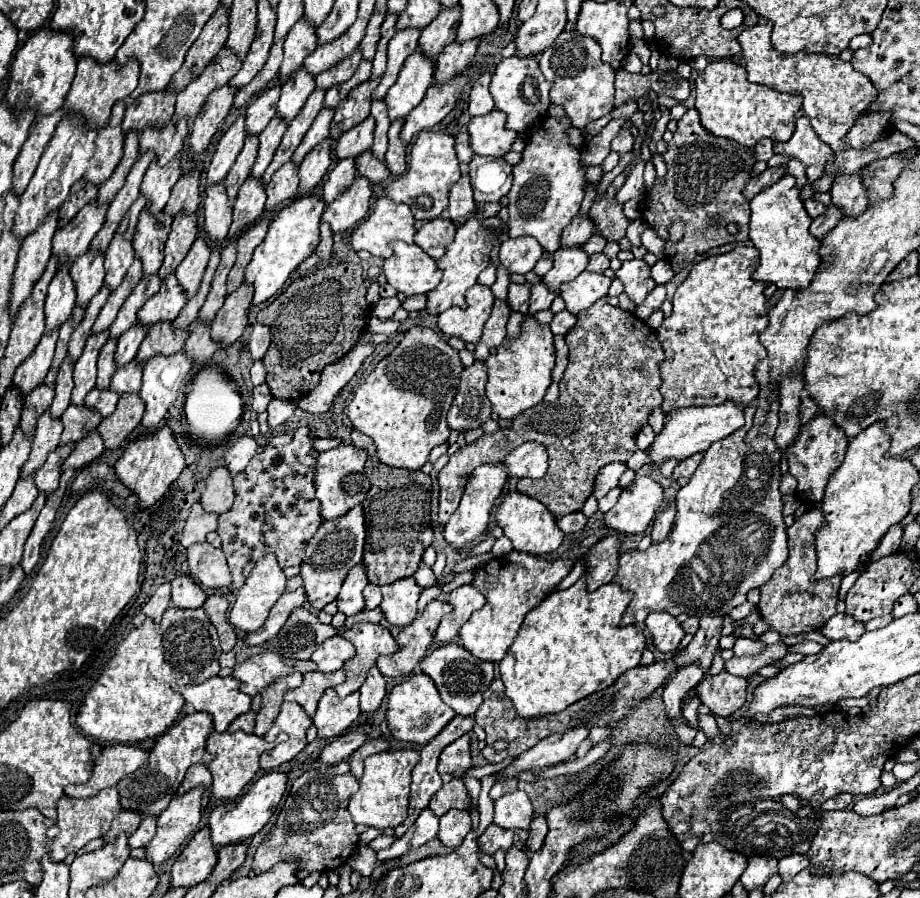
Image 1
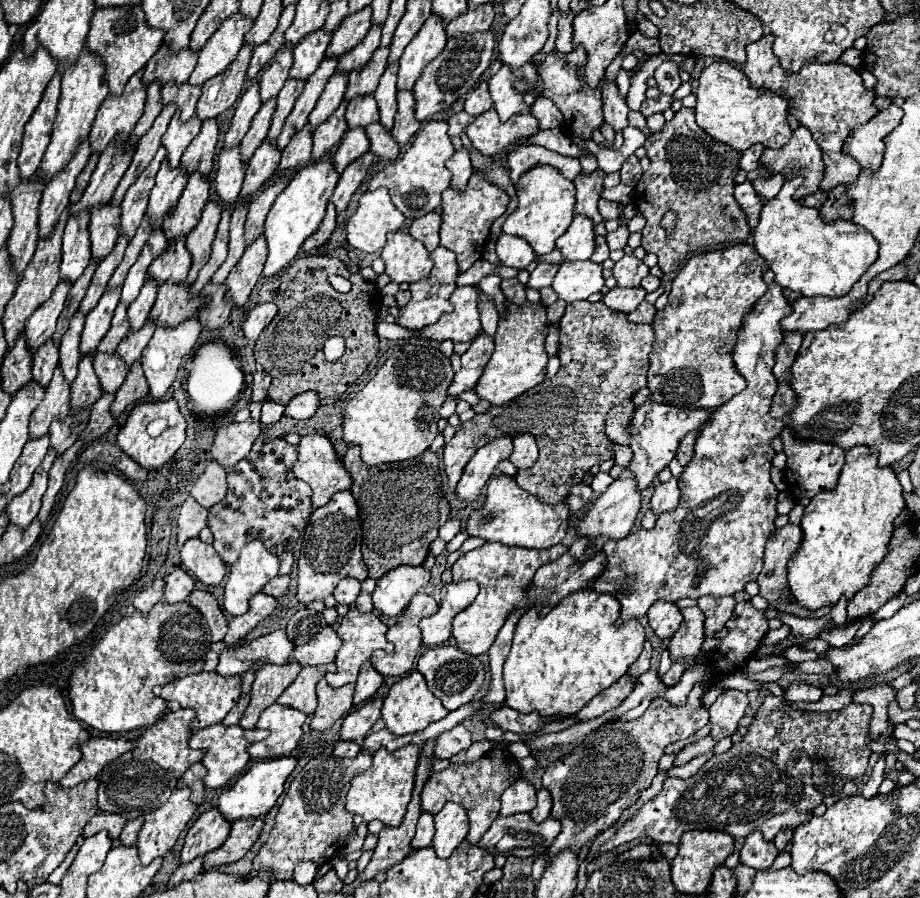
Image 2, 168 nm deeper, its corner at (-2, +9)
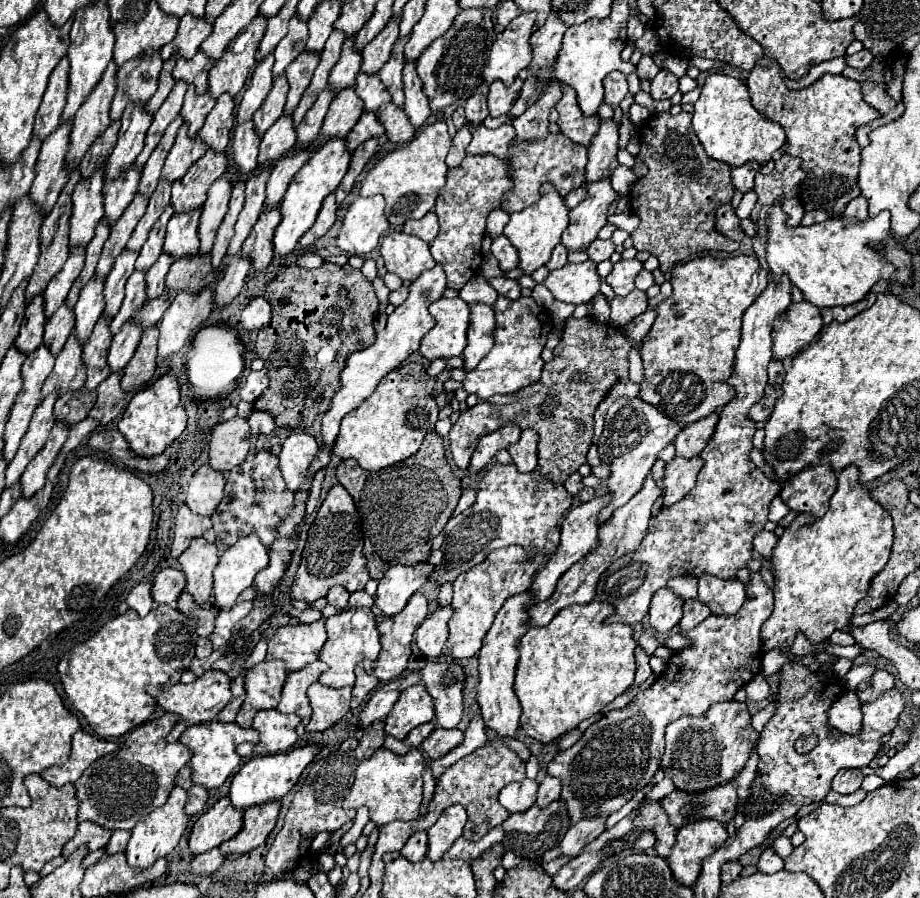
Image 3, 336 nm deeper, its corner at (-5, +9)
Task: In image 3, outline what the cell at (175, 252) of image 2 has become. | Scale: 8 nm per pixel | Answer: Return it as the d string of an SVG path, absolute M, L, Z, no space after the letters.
M201 210L171 216L163 246L165 254L173 256L175 260L181 260L181 258L191 258L199 252L199 238L197 238L199 214Z

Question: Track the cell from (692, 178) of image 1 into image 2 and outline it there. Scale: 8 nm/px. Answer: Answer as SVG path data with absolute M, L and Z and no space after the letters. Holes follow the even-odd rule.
M680 108L658 134L648 136L644 148L650 168L636 184L632 202L646 218L642 248L658 256L658 266L664 274L678 272L684 262L698 252L710 250L718 244L744 242L750 236L746 216L732 196L734 176L740 170L740 152L714 142L706 132L702 132L694 120L694 108ZM668 210L678 214L672 230L662 228L662 216Z

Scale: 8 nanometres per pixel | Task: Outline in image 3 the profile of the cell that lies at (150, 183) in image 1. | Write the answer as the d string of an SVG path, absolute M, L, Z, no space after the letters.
M193 86L187 88L185 102L183 102L183 108L179 114L183 118L183 124L187 124L187 128L189 128L189 138L197 136L197 130L205 122L205 116L211 112L213 104L215 104L215 100L209 96L209 92L197 96Z

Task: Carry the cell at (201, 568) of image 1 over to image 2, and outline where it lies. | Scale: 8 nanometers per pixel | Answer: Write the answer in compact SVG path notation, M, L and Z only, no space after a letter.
M192 538L182 546L180 558L186 570L206 586L216 586L224 580L226 566L212 544L204 544L200 538Z

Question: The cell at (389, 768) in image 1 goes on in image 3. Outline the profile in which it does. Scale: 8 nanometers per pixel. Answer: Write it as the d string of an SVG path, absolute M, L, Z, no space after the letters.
M379 748L371 760L363 760L355 772L355 782L349 796L343 802L343 808L369 808L369 818L381 828L393 820L417 820L419 806L423 800L423 752L409 750L399 756L385 748Z

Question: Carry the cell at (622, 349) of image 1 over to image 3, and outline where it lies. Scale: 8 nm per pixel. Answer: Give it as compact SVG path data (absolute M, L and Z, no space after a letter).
M593 316L567 318L563 336L553 350L553 360L543 366L543 376L537 384L523 388L513 396L493 396L477 406L461 412L457 424L449 432L449 448L457 468L467 468L469 460L485 434L491 434L505 424L517 424L521 430L533 428L539 434L537 474L553 484L565 484L583 464L587 450L593 444L593 412L617 382L629 380L629 352L635 342L623 328L611 322L597 322Z

